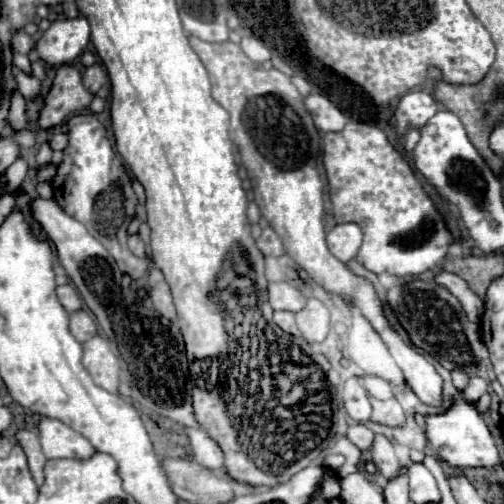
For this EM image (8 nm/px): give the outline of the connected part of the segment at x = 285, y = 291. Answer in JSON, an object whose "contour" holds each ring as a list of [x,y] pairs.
{"contour":[[[271,282],[269,284],[269,304],[273,310],[289,310],[299,312],[307,298],[287,282]]]}

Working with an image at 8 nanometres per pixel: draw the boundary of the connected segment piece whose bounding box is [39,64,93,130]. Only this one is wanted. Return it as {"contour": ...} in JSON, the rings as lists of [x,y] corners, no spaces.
{"contour":[[[63,64],[59,66],[53,86],[45,98],[45,106],[39,116],[39,126],[45,130],[57,126],[65,122],[71,112],[87,108],[91,100],[93,94],[83,86],[81,72],[75,66]]]}

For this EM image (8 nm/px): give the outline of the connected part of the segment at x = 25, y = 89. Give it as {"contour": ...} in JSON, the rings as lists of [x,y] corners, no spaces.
{"contour":[[[18,72],[15,77],[18,90],[25,96],[25,100],[33,100],[33,98],[39,96],[41,83],[37,78],[33,78],[33,75],[25,74],[24,72]]]}

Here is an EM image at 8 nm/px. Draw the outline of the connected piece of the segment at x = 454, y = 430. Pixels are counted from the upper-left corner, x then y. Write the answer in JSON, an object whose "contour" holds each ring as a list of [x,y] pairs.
{"contour":[[[461,392],[455,396],[453,406],[445,414],[427,416],[425,424],[427,424],[427,440],[431,448],[435,450],[437,458],[449,464],[451,468],[477,468],[477,466],[493,468],[499,464],[499,450],[495,446],[495,440],[487,424],[483,422],[475,406],[463,398]]]}

